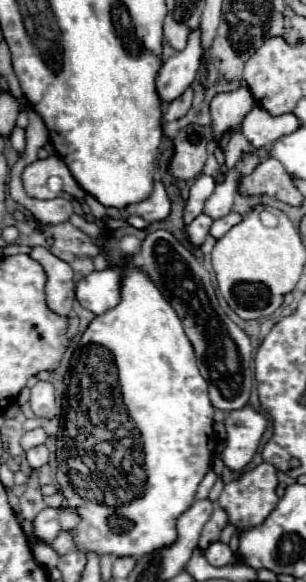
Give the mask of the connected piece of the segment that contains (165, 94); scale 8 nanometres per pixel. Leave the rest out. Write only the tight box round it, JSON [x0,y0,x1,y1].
[156,31,202,103]

